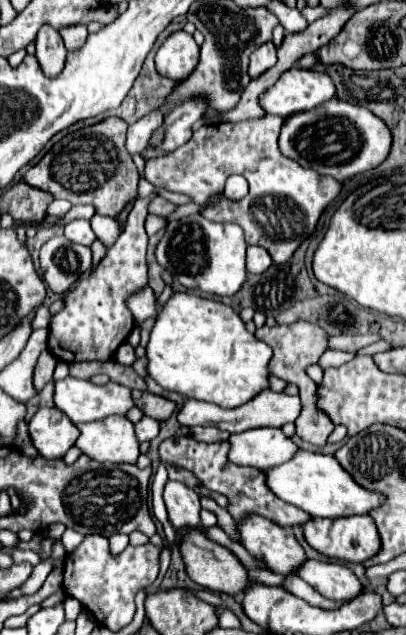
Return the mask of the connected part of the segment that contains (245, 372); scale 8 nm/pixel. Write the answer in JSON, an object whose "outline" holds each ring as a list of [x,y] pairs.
{"outline":[[[174,293],[164,303],[146,349],[150,377],[184,397],[234,409],[270,389],[268,363],[272,349],[246,331],[244,321],[232,307],[214,299]]]}

